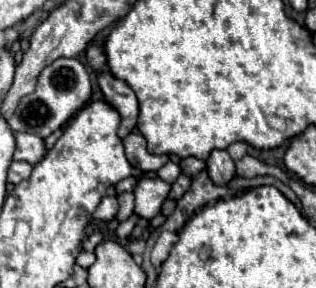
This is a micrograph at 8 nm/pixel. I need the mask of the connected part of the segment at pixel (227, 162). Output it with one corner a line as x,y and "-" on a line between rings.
213,151
207,159
207,171
213,183
227,185
235,177
235,163
227,151

